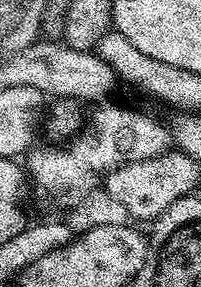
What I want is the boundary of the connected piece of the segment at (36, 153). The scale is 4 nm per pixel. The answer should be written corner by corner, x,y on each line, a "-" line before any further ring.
106,101
95,106
98,108
91,115
89,112
84,130
65,145
35,146
25,156
24,167
28,172
28,183
29,186
30,183
34,186
34,195
40,202
47,203
50,207
78,207
97,187
99,190
100,184
109,172
123,167
126,163
155,159
157,155
164,155
171,150
172,131
169,126
166,128
156,116
149,115
146,111
133,111
130,107
121,107
120,104
114,102

